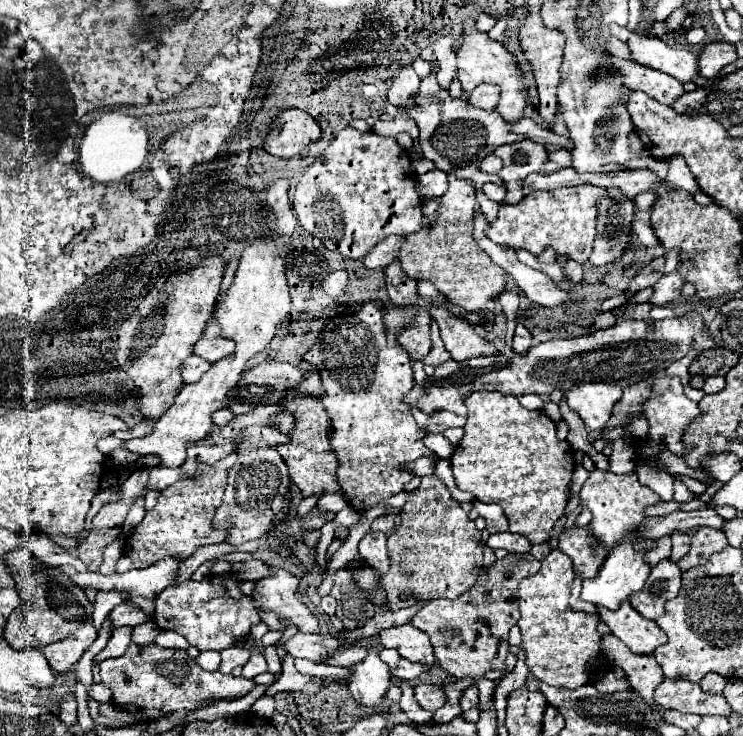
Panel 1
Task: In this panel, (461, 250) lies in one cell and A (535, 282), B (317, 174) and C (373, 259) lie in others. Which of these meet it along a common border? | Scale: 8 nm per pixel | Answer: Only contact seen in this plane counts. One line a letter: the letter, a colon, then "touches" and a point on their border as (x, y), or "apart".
A: touches (484, 249)
B: touches (418, 230)
C: touches (400, 246)

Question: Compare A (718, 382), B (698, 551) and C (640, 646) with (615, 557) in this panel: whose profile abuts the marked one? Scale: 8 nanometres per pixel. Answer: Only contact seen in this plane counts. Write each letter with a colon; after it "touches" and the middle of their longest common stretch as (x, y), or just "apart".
A: apart
B: apart
C: touches (611, 609)

